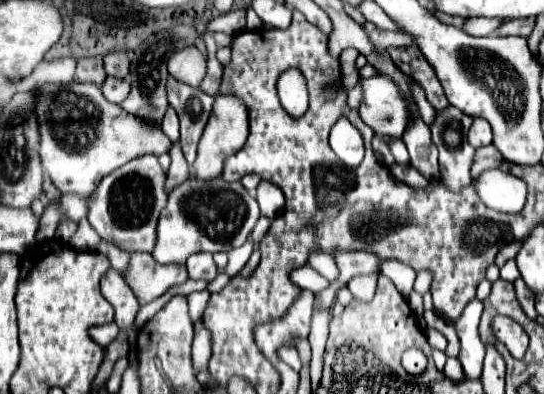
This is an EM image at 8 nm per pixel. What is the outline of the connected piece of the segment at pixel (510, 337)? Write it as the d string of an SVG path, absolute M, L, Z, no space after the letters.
M496 317L494 323L492 323L492 329L494 329L494 335L506 343L508 351L516 357L516 359L522 359L526 351L516 351L516 321L512 321L510 317Z

